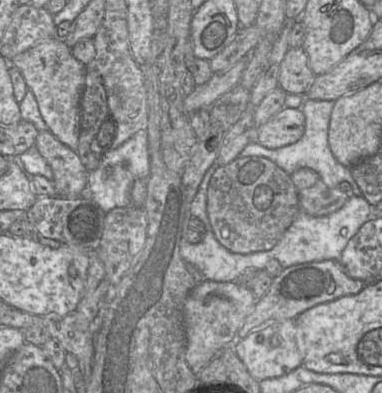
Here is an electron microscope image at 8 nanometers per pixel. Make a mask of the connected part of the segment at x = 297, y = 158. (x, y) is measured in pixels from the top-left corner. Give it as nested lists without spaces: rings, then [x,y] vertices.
[[[287,93],[285,107],[301,108],[304,113],[305,132],[302,138],[293,144],[277,149],[269,149],[256,141],[252,141],[246,145],[238,157],[265,157],[273,161],[289,175],[292,175],[299,168],[310,168],[320,175],[329,188],[339,188],[339,184],[343,181],[350,184],[356,182],[351,174],[351,168],[339,163],[329,147],[328,131],[334,104],[335,102],[330,100],[305,99],[305,95]]]

